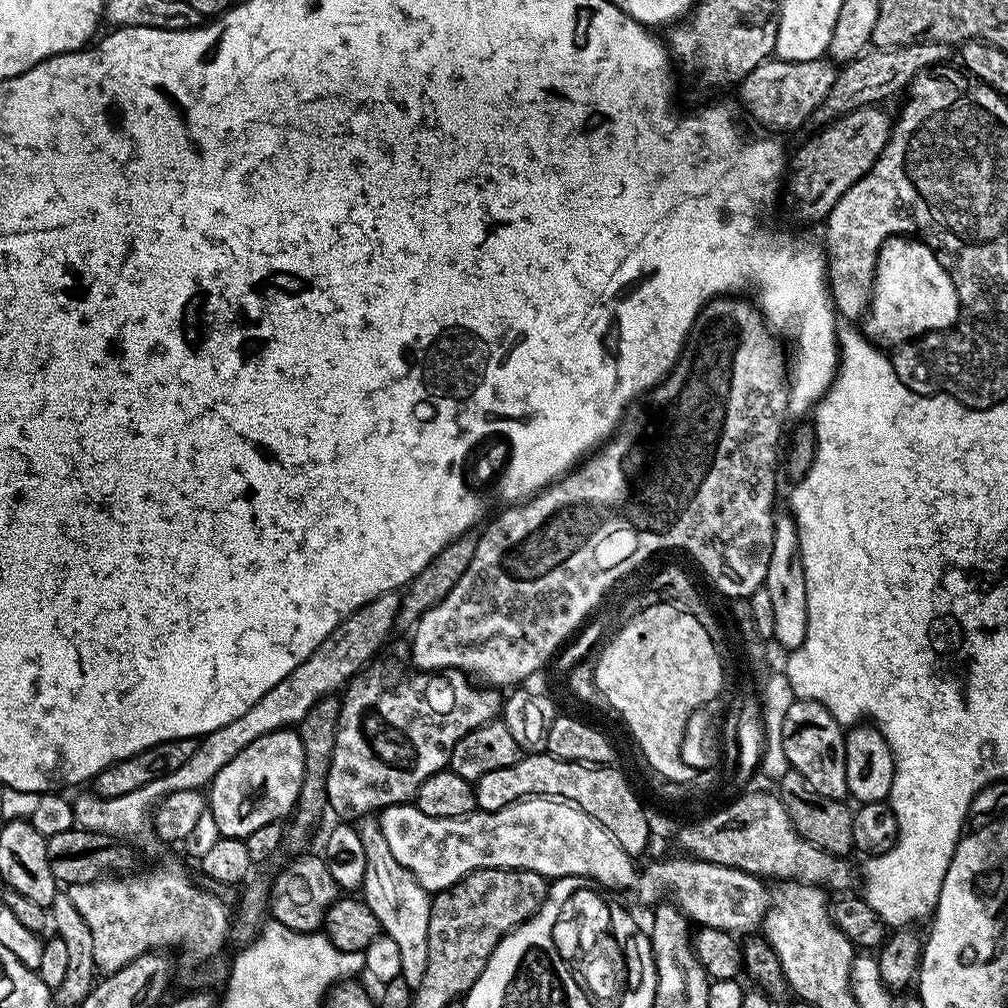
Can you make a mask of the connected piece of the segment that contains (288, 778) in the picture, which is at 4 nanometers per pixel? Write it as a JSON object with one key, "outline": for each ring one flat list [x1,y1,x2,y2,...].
{"outline":[[280,728,277,732,262,734,246,746,246,750,238,750,222,770,212,780,210,791,206,796,206,804,210,809,220,836,239,836,246,838,258,830,258,826,266,826,266,822,283,821,296,807,296,799,302,790,304,777,304,750,299,731,292,728]]}

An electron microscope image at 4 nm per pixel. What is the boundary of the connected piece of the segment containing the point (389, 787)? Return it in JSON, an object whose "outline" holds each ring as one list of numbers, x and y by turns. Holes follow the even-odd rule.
{"outline":[[377,659,367,670,353,676,342,692,338,734,334,742,330,774,326,778,328,808,336,811,340,818,360,818,365,814,372,814,372,811,375,813,377,810,388,808,392,804,411,801,422,782,430,778,430,774,443,772,449,767,452,748,458,742,458,738,470,734,470,730,478,726,497,719,502,712,502,696,496,693,499,691,488,686,477,686,465,673,448,670,443,674,429,675,428,685,421,691,416,689,412,682,402,685,402,668,398,663,379,660],[476,696,484,698,484,716]]}

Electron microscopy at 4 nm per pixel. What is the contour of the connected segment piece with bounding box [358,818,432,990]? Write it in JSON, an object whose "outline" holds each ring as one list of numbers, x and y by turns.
{"outline":[[361,819,358,824,358,831,362,838,362,846,366,846,366,858,368,859,362,899,365,904,370,906,370,910,374,910,374,918,378,918,383,935,394,938,395,944,398,946,398,955,402,957,400,977,415,990,420,987,422,974,426,974,428,935,430,934,430,906,432,905,430,893,416,881,414,874,410,874,410,870,406,870,406,866,402,866,402,862,398,862,398,858,394,858,394,854,390,854,390,846,386,846,386,838,380,833,380,825,375,819]]}

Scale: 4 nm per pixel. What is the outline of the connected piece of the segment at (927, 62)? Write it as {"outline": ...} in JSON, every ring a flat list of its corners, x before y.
{"outline":[[923,40,913,44,901,44,898,48,876,48,865,50,855,60,847,61,837,71,834,86,830,86,830,94,817,106,811,123,816,126,831,124,847,112,864,108,868,104,886,102,895,92,903,93,917,76,927,73,935,64,940,64,950,52,949,45]]}

